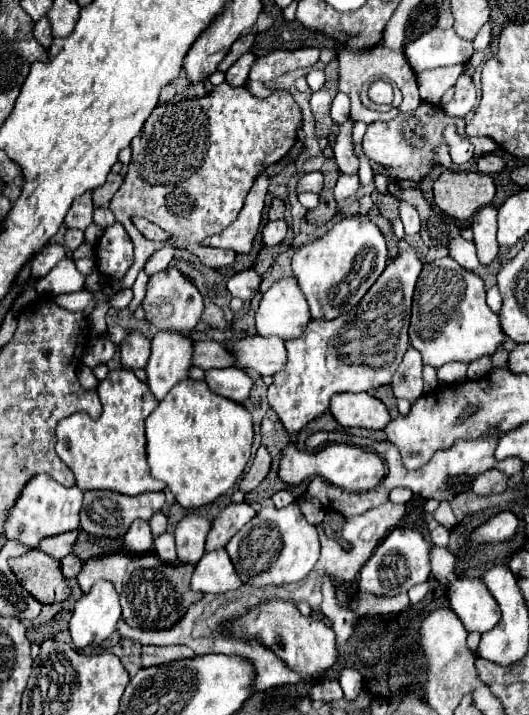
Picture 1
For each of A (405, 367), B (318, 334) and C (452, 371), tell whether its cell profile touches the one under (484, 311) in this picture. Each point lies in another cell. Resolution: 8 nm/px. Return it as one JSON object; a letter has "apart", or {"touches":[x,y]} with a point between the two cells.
{"A":{"touches":[419,353]},"B":{"touches":[411,304]},"C":{"touches":[452,361]}}

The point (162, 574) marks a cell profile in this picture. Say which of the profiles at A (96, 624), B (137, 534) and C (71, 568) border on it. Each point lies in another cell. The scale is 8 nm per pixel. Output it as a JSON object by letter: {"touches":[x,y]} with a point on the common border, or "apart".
{"A":{"touches":[114,589]},"B":{"touches":[135,553]},"C":{"touches":[80,568]}}

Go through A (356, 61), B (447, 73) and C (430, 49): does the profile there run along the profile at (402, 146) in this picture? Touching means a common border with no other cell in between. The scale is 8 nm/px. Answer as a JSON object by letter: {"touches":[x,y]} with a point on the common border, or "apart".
{"A":{"touches":[395,117]},"B":{"touches":[430,103]},"C":"apart"}

